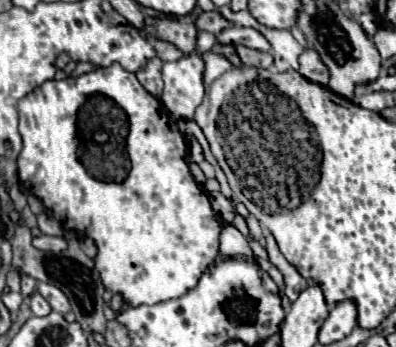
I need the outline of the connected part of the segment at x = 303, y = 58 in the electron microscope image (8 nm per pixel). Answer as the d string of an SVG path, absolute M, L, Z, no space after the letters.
M306 48L300 54L300 70L298 70L304 78L308 78L310 82L316 82L320 86L328 86L330 80L330 72L326 68L326 64L320 60L318 52L314 48Z

